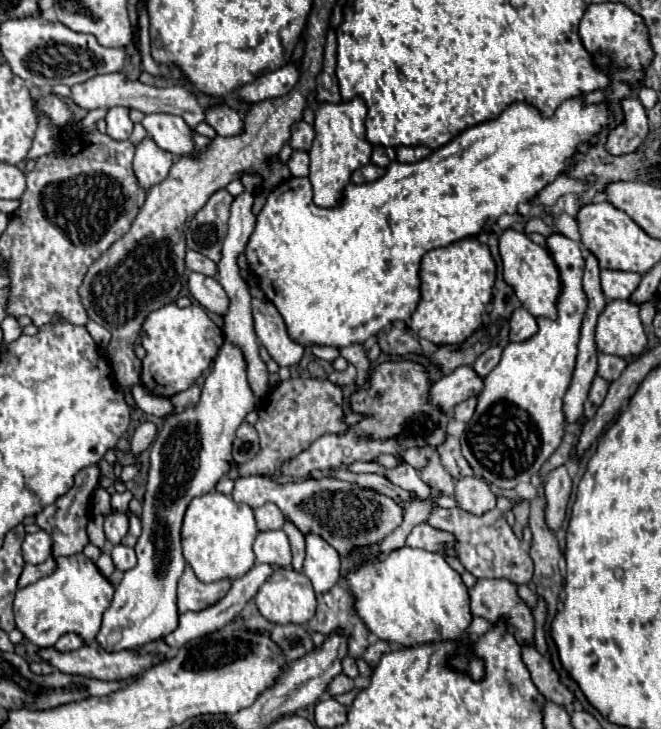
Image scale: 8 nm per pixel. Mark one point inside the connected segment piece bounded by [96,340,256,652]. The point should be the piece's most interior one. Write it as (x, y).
(191, 453)

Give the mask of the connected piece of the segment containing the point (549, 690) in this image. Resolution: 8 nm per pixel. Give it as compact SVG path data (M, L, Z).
M522 644L522 660L526 664L526 668L530 670L532 682L538 688L538 692L556 704L566 704L566 702L574 702L574 694L562 686L558 674L554 672L552 664L548 658L544 658L542 654L536 652L534 646L530 644Z

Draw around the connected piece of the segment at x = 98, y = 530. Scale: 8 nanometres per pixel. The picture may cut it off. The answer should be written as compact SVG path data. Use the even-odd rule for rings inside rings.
M94 516L88 522L88 536L90 536L90 542L96 544L98 548L106 546L106 536L104 536L104 530L102 530L102 516Z

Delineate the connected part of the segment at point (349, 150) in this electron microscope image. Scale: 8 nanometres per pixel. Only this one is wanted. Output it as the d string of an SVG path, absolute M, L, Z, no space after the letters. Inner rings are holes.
M362 98L340 104L320 104L316 110L314 130L316 142L310 154L310 182L314 188L314 204L320 208L334 208L344 198L344 188L350 184L350 176L356 168L370 164L372 144L366 140L366 106Z

